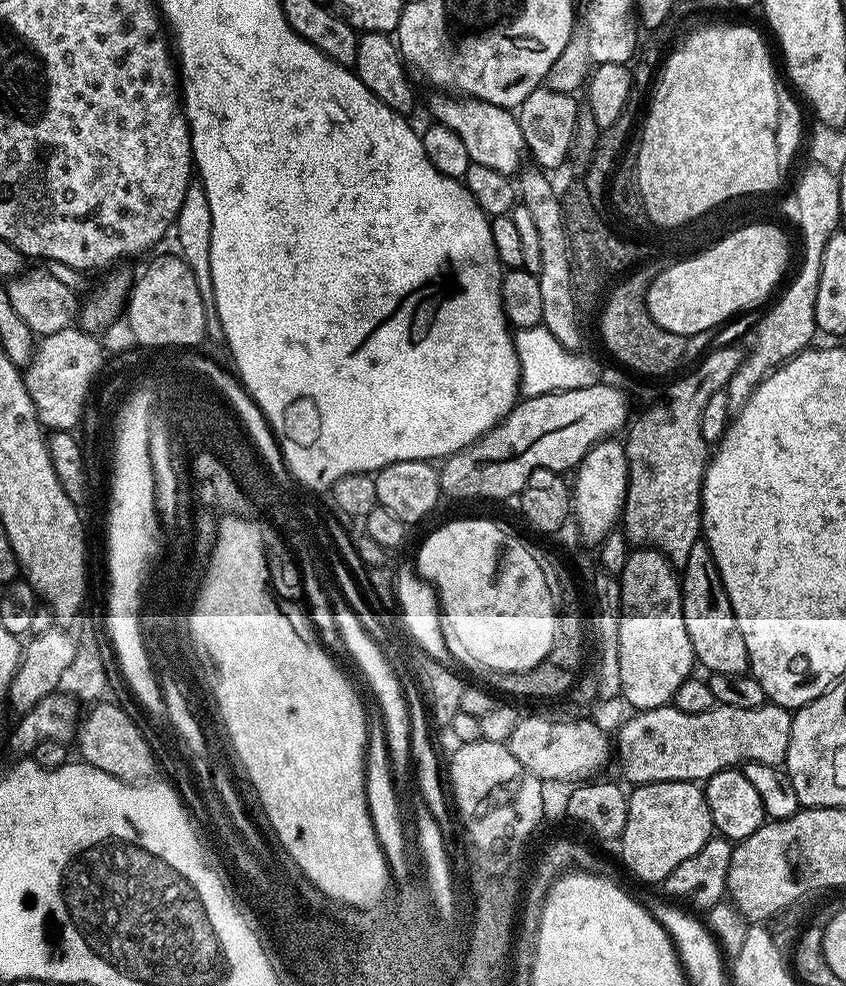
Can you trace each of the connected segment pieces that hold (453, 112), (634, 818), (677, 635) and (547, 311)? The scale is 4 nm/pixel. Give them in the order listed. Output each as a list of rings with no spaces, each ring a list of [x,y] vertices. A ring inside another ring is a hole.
[[[436,94],[430,102],[430,112],[437,123],[448,126],[458,134],[474,164],[509,176],[515,175],[521,169],[522,158],[525,159],[526,156],[526,146],[519,119],[511,109],[494,106],[493,103],[472,97],[455,98],[448,94]]]
[[[667,780],[642,784],[631,789],[628,798],[628,813],[626,814],[626,830],[618,841],[620,856],[624,864],[640,880],[645,880],[645,885],[659,885],[681,862],[686,862],[693,854],[698,854],[702,846],[711,840],[714,835],[710,806],[704,797],[703,787],[691,780]]]
[[[643,546],[629,555],[618,579],[622,590],[618,662],[623,699],[628,699],[636,710],[671,705],[678,686],[693,675],[692,664],[697,663],[690,634],[686,634],[686,618],[682,614],[681,581],[672,563],[658,548]]]
[[[538,168],[533,169],[534,170],[528,171],[525,169],[519,175],[519,178],[521,178],[520,180],[518,178],[516,188],[522,206],[529,210],[530,214],[533,215],[534,226],[537,227],[538,231],[538,242],[541,243],[542,262],[540,263],[540,269],[537,272],[537,276],[541,287],[543,327],[550,330],[550,334],[553,334],[554,338],[562,343],[562,346],[566,346],[567,349],[572,351],[579,351],[582,348],[582,334],[580,332],[578,312],[574,300],[574,298],[576,298],[576,292],[572,283],[571,256],[568,254],[568,236],[565,234],[560,197],[553,193],[547,173]]]

